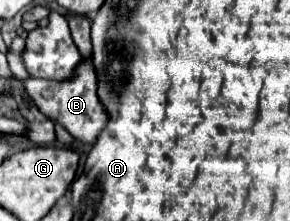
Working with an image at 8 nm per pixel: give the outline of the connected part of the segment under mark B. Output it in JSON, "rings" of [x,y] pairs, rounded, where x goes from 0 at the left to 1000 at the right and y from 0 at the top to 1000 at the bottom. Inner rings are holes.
{"rings":[[[307,267],[279,276],[266,294],[259,348],[238,367],[176,367],[176,357],[93,348],[79,367],[79,394],[93,403],[100,439],[114,448],[114,466],[134,484],[134,502],[155,529],[203,548],[259,629],[272,629],[286,647],[321,656],[376,548],[376,511],[334,439],[334,339],[328,339],[328,303]]]}

